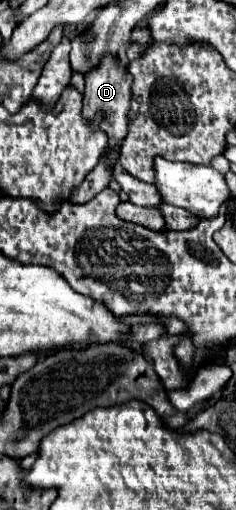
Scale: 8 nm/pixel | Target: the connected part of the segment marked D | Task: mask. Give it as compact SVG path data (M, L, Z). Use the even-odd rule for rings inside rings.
M106 55L104 61L100 63L100 67L94 69L86 77L86 93L84 93L82 115L86 115L86 119L94 119L96 113L102 113L100 127L108 135L106 149L118 147L120 141L124 141L124 137L128 135L128 123L130 123L130 117L128 117L128 111L130 111L130 85L132 85L130 75L126 75L126 69L120 65L120 61L110 57L110 55Z

